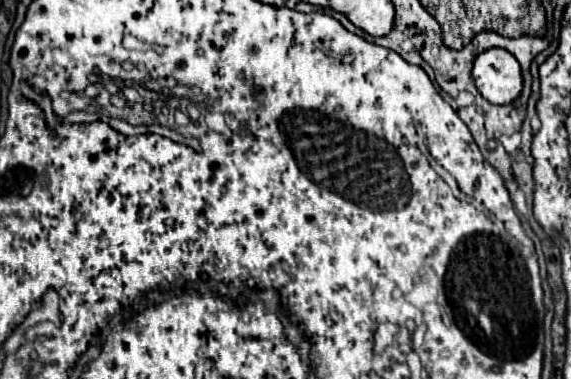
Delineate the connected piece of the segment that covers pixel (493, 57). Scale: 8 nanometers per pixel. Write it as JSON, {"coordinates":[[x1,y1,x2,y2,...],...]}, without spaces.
{"coordinates":[[488,48,474,58,472,80,492,104,510,104,522,90,520,64,502,48]]}

